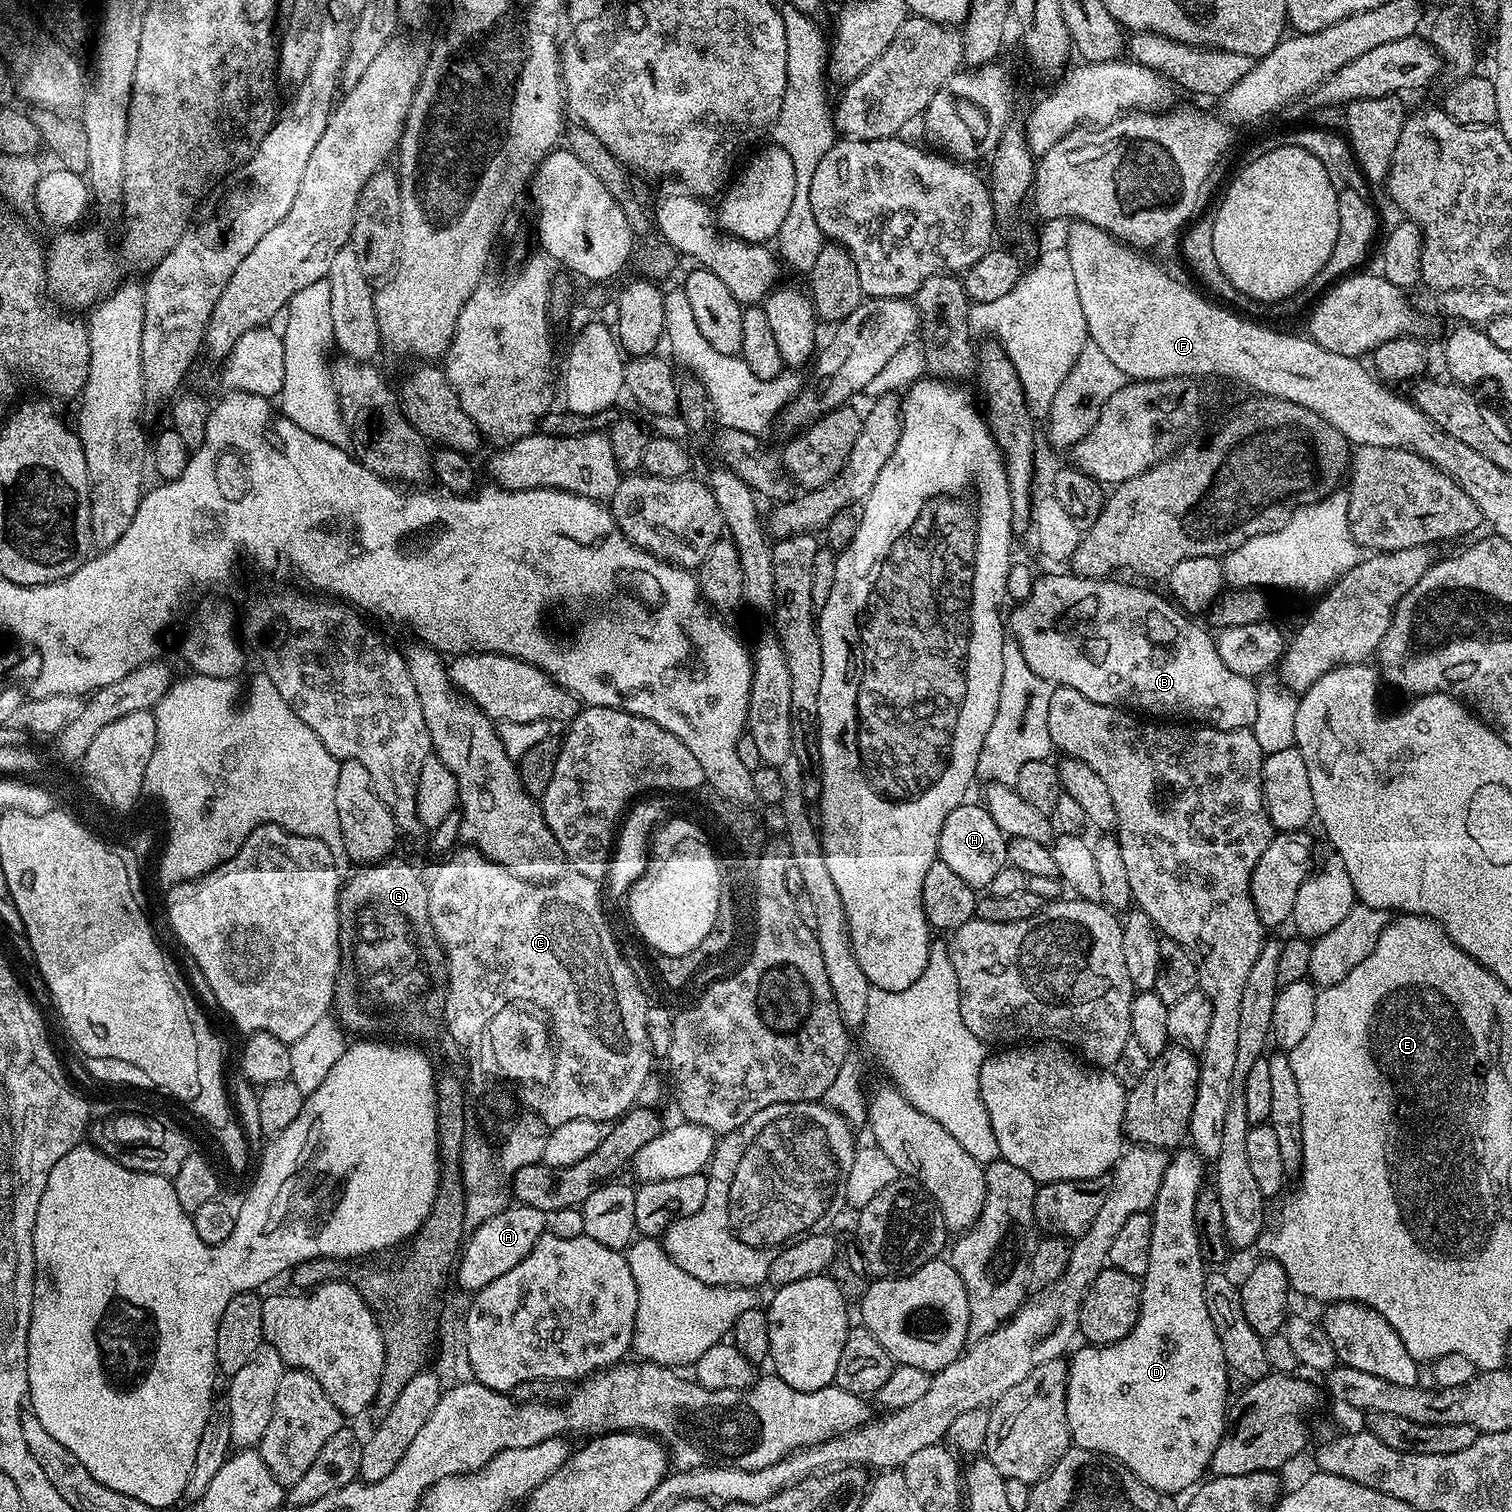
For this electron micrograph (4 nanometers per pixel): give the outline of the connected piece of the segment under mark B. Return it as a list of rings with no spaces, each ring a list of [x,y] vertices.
[[[1067,575],[1033,579],[1026,599],[1020,602],[1025,604],[1013,610],[1012,620],[1010,616],[1011,635],[1040,678],[1053,686],[1078,690],[1099,704],[1123,706],[1152,718],[1183,718],[1222,730],[1252,727],[1258,714],[1257,685],[1230,670],[1216,649],[1215,639],[1171,599],[1136,584],[1119,584],[1116,578]]]

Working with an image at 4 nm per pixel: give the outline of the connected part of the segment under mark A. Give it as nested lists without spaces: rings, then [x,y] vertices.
[[[519,1202],[513,1205],[513,1208],[512,1205],[505,1206],[498,1214],[486,1218],[471,1229],[470,1235],[463,1241],[462,1251],[454,1268],[454,1280],[456,1278],[462,1287],[479,1290],[494,1282],[494,1278],[502,1278],[506,1270],[514,1270],[514,1266],[518,1266],[518,1262],[522,1262],[522,1258],[526,1258],[530,1250],[534,1250],[536,1243],[546,1235],[548,1213]]]

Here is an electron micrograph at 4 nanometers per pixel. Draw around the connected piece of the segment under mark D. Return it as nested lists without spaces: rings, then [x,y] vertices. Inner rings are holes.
[[[1177,1151],[1175,1153],[1177,1156],[1173,1155],[1169,1159],[1166,1174],[1162,1176],[1162,1186],[1158,1186],[1156,1201],[1152,1203],[1150,1209],[1152,1218],[1150,1266],[1146,1266],[1146,1274],[1143,1276],[1140,1285],[1140,1313],[1138,1314],[1138,1322],[1132,1327],[1132,1333],[1126,1338],[1122,1338],[1116,1344],[1084,1346],[1084,1349],[1076,1357],[1071,1357],[1068,1366],[1068,1393],[1066,1394],[1066,1418],[1070,1426],[1072,1444],[1075,1447],[1085,1448],[1093,1452],[1093,1454],[1117,1460],[1125,1468],[1130,1469],[1146,1486],[1169,1494],[1177,1494],[1176,1492],[1184,1491],[1187,1493],[1189,1489],[1199,1485],[1205,1479],[1212,1462],[1214,1450],[1218,1446],[1220,1439],[1224,1437],[1226,1413],[1230,1407],[1230,1395],[1228,1396],[1228,1376],[1230,1377],[1230,1369],[1224,1361],[1222,1342],[1218,1342],[1218,1334],[1214,1330],[1214,1322],[1210,1322],[1210,1310],[1206,1310],[1206,1298],[1204,1297],[1206,1261],[1200,1250],[1200,1232],[1197,1230],[1196,1223],[1194,1222],[1194,1206],[1198,1202],[1198,1194],[1206,1184],[1206,1181],[1204,1181],[1206,1161],[1196,1151],[1187,1151]]]

